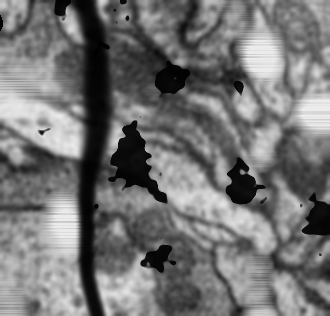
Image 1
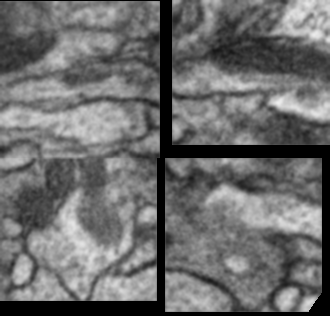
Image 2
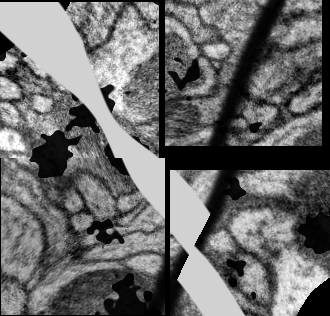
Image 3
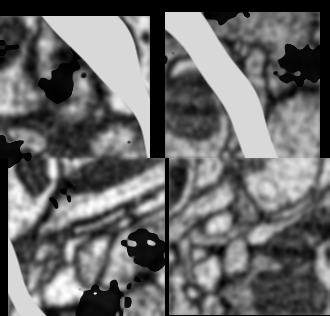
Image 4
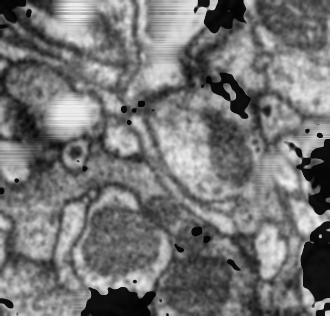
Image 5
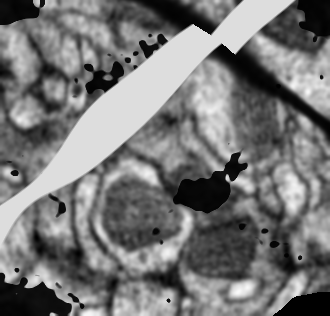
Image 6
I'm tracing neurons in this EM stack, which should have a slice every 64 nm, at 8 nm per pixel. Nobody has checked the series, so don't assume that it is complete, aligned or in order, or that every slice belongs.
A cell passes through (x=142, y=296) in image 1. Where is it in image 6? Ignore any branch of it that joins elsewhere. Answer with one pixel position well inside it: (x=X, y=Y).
(x=144, y=227)

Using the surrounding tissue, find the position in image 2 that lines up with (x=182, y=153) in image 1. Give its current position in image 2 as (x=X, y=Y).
(x=109, y=105)

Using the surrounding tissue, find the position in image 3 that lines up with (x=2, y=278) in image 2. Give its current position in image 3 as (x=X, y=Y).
(x=14, y=59)

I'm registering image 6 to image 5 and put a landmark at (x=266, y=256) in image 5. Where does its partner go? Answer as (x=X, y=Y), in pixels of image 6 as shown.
(x=290, y=200)

